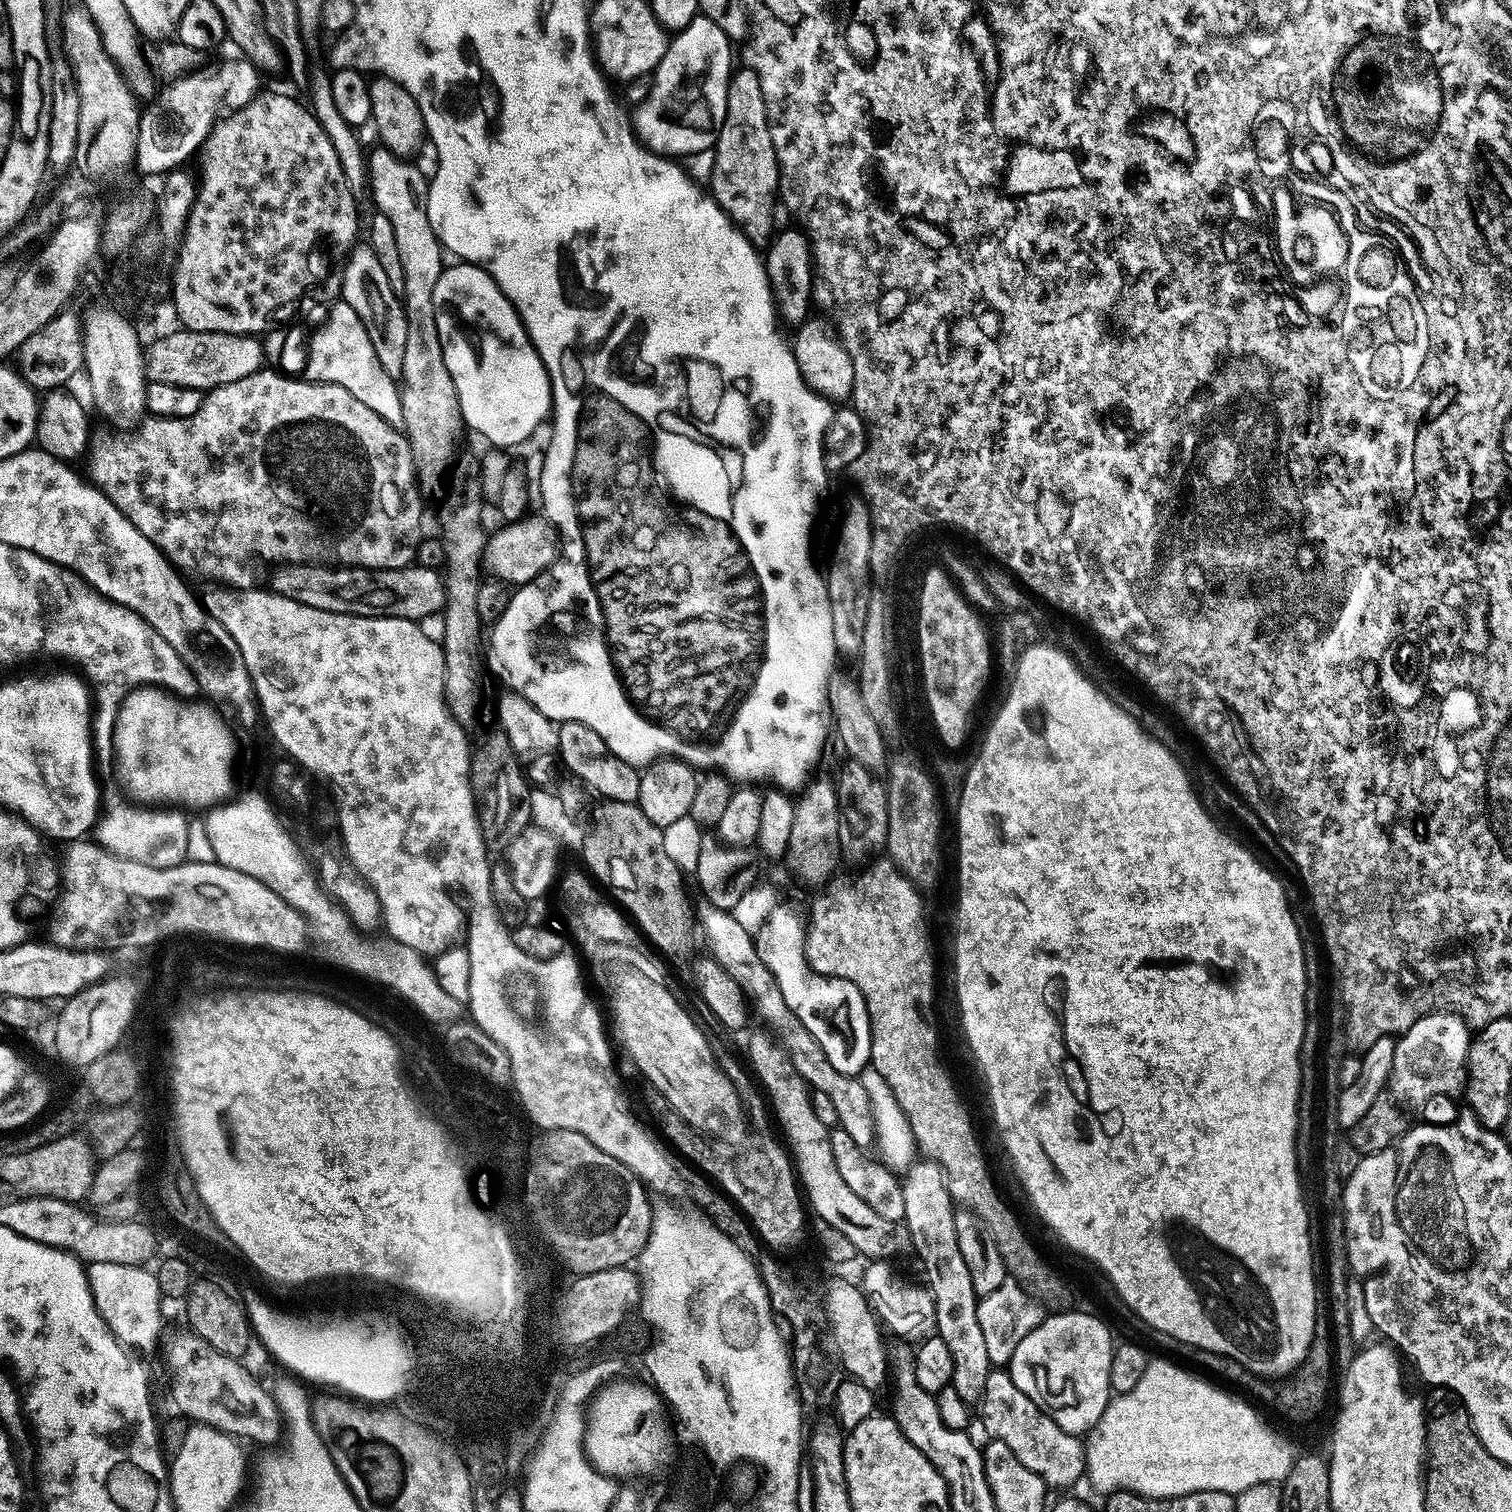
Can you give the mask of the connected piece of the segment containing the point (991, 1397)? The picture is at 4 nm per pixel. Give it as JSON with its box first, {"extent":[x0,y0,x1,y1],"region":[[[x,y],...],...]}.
{"extent":[983,1386,1085,1490],"region":[[[990,1386],[985,1392],[983,1408],[984,1428],[989,1432],[987,1435],[993,1440],[1006,1442],[1006,1446],[1014,1450],[1018,1462],[1034,1470],[1034,1474],[1038,1474],[1038,1478],[1042,1478],[1042,1482],[1049,1489],[1072,1490],[1079,1480],[1085,1479],[1085,1445],[1081,1437],[1071,1436],[1066,1430],[1062,1430],[1062,1426],[1058,1426],[1058,1422],[1054,1422],[1035,1402],[1026,1398],[1022,1390],[1011,1386]]]}

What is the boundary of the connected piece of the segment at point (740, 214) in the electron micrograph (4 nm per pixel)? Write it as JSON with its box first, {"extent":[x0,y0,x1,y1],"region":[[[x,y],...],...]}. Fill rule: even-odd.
{"extent":[710,66,780,250],"region":[[[747,66],[741,69],[741,72],[740,69],[733,71],[732,79],[728,81],[726,118],[716,139],[710,195],[740,233],[752,243],[752,247],[764,250],[772,243],[777,227],[780,163],[776,161],[776,151],[770,138],[758,74]]]}

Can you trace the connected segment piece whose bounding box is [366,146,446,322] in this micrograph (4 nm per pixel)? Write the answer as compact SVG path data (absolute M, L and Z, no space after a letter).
M377 147L373 156L366 160L366 176L372 180L372 196L376 199L375 211L379 215L390 218L394 226L394 236L398 241L398 252L402 254L402 300L406 305L408 322L436 322L432 291L444 271L445 261L440 261L442 245L436 235L435 228L430 226L428 217L428 185L429 181L407 159Z

